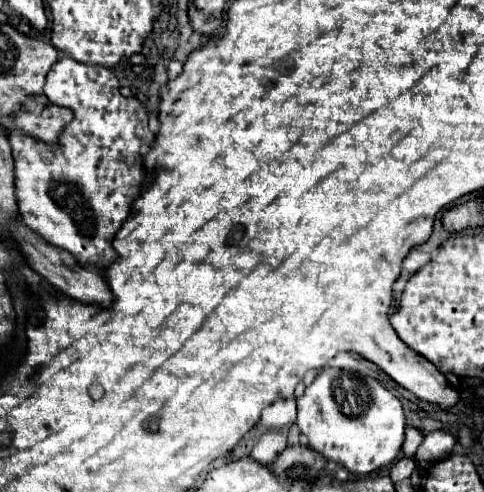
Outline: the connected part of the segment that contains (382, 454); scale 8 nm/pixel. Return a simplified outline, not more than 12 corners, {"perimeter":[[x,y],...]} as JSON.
{"perimeter":[[324,369],[298,401],[308,445],[352,475],[392,463],[406,417],[376,379]]}

